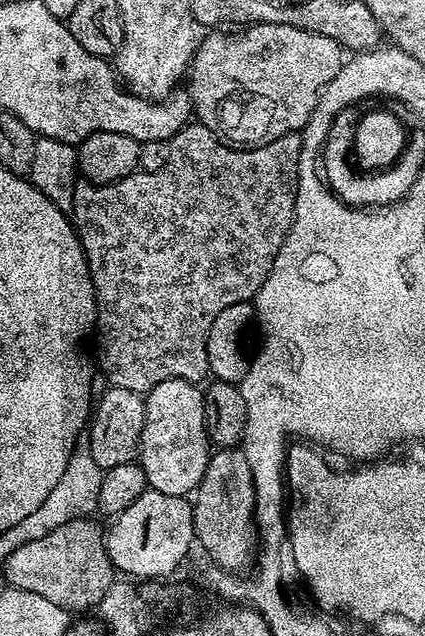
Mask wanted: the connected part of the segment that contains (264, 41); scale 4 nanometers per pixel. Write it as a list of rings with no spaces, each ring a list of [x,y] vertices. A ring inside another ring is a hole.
[[[252,23],[246,26],[243,26],[241,29],[235,30],[238,31],[235,35],[214,35],[218,33],[210,33],[210,35],[201,40],[198,44],[198,50],[195,51],[193,59],[190,61],[190,66],[188,68],[188,83],[190,79],[190,84],[188,84],[188,90],[190,93],[190,105],[193,111],[193,114],[196,116],[197,122],[203,123],[205,127],[209,131],[212,132],[217,139],[221,139],[223,143],[227,145],[257,145],[259,143],[267,143],[268,141],[272,141],[276,137],[284,137],[288,133],[292,133],[293,131],[301,132],[303,128],[305,128],[306,124],[309,123],[310,118],[312,117],[312,113],[316,109],[316,105],[320,101],[320,97],[322,94],[326,92],[328,89],[328,85],[333,79],[336,77],[336,73],[340,73],[340,69],[342,68],[344,62],[344,49],[333,39],[332,37],[324,37],[320,33],[312,33],[311,31],[305,31],[304,29],[296,29],[292,25],[272,25],[271,23]]]

